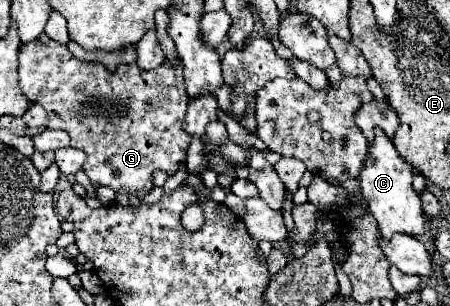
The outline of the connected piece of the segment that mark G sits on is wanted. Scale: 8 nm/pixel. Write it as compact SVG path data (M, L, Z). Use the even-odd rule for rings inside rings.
M34 41L34 43L26 43L20 47L20 67L18 67L18 79L20 79L20 87L22 87L22 93L32 101L32 103L38 103L46 109L48 113L48 127L50 129L64 129L68 135L70 135L70 147L76 147L76 149L82 149L88 157L88 161L84 161L84 173L88 175L88 179L96 185L96 187L112 187L114 191L120 191L122 187L126 189L126 193L130 197L138 197L138 193L148 193L154 185L152 185L152 173L156 169L164 169L168 175L172 175L172 171L176 171L178 163L180 161L186 161L186 151L188 151L188 145L190 145L190 135L182 129L182 121L184 121L184 115L186 115L186 105L188 105L188 97L186 97L186 91L184 91L184 77L182 77L182 67L176 65L172 67L172 63L164 63L160 65L158 69L154 71L144 71L140 69L136 63L132 65L120 65L116 67L116 71L108 71L104 65L100 63L84 63L84 61L78 61L66 45L58 43L58 41L50 41L50 43L40 43L40 41ZM118 103L124 105L124 109L120 111L118 109Z

